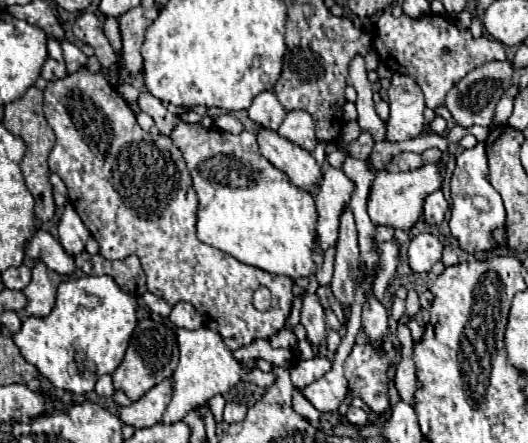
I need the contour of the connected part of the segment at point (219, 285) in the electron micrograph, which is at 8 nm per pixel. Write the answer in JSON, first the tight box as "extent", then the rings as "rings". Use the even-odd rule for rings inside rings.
{"extent":[44,67,294,349],"rings":[[[82,67],[78,73],[66,75],[60,81],[50,81],[44,89],[44,115],[56,133],[54,149],[48,155],[50,171],[60,175],[60,179],[66,183],[68,197],[84,225],[90,229],[92,237],[98,241],[102,257],[126,259],[126,255],[136,255],[146,273],[148,291],[162,297],[168,305],[176,305],[180,301],[192,303],[194,309],[204,317],[204,323],[208,327],[216,327],[218,335],[230,349],[250,345],[256,339],[270,339],[284,327],[294,299],[294,281],[284,275],[270,275],[258,267],[244,265],[232,255],[200,243],[196,237],[198,197],[188,195],[192,179],[182,151],[170,137],[162,135],[160,147],[158,139],[142,131],[134,111],[102,73],[90,73],[86,67]],[[260,285],[266,285],[272,291],[272,305],[268,311],[258,311],[252,305],[252,295]]]}

